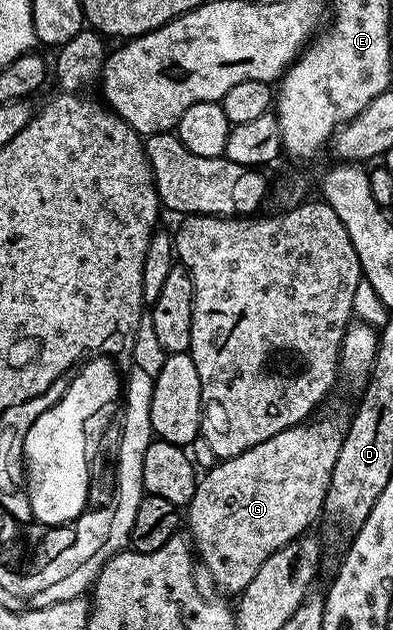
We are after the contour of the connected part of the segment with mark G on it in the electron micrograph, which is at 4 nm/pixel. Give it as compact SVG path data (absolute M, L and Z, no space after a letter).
M333 418L313 421L306 420L299 426L287 428L271 436L271 440L263 440L263 444L247 448L247 452L239 452L239 456L220 459L200 475L195 496L187 507L187 534L200 565L201 562L205 565L210 580L219 589L226 590L221 591L226 595L240 595L247 584L251 584L255 572L263 568L263 560L267 560L267 556L279 552L279 548L294 538L302 537L308 531L305 529L316 518L318 521L322 517L331 472L335 468L335 456L339 456L343 426Z

